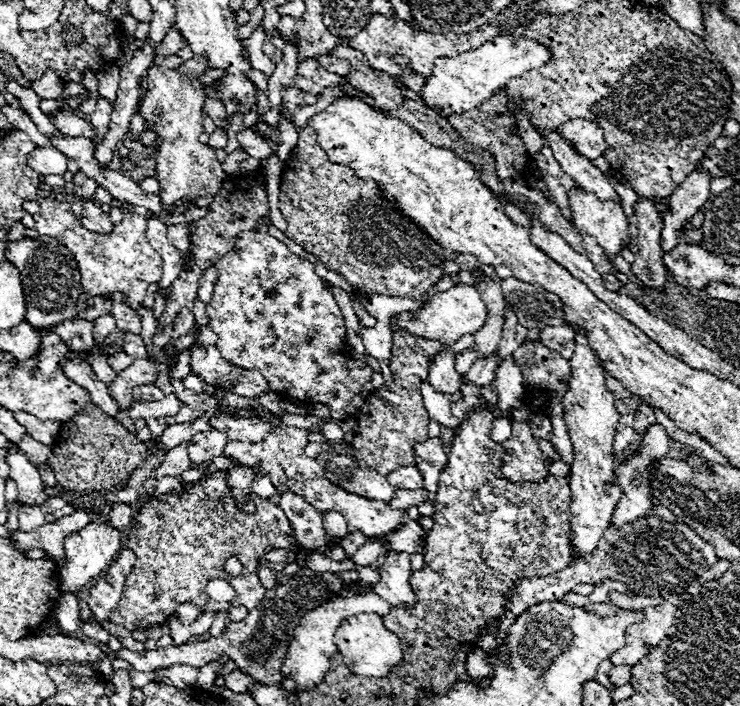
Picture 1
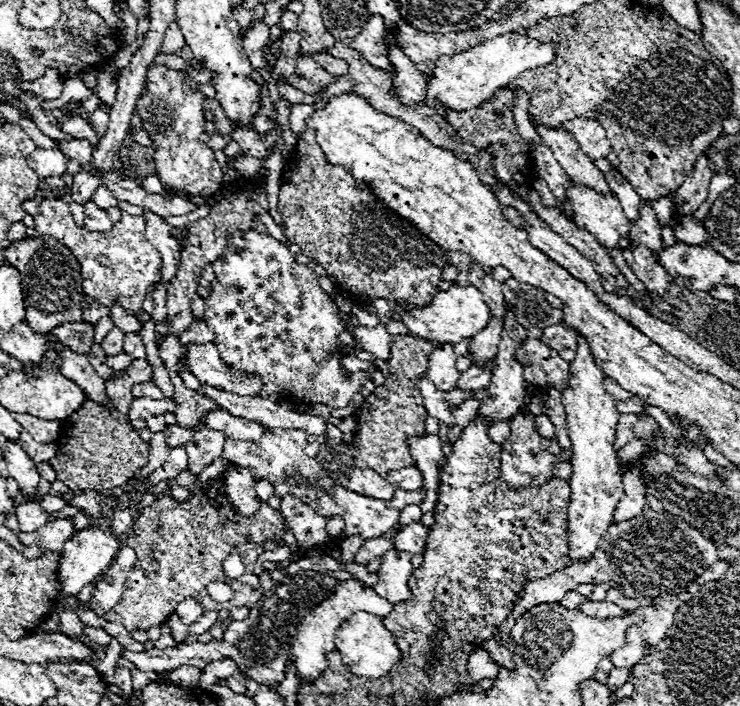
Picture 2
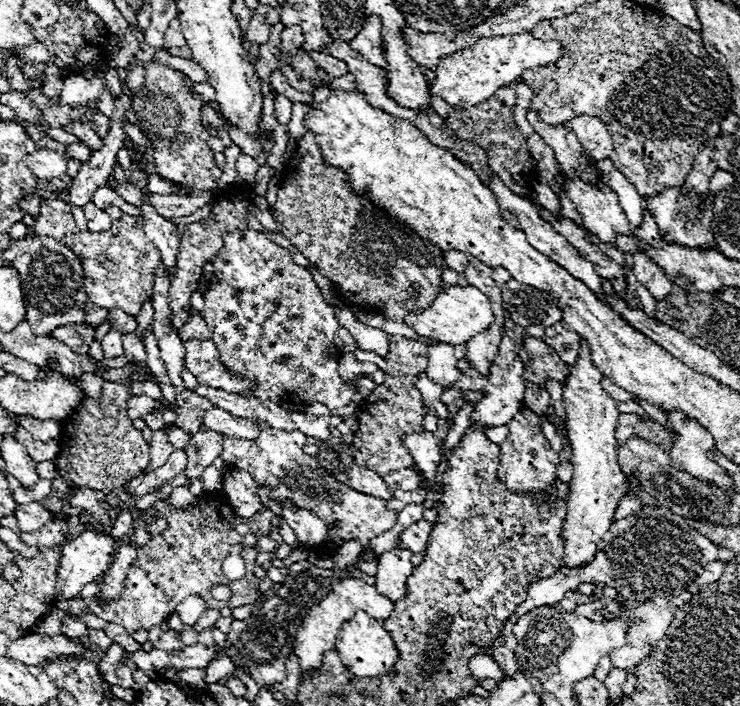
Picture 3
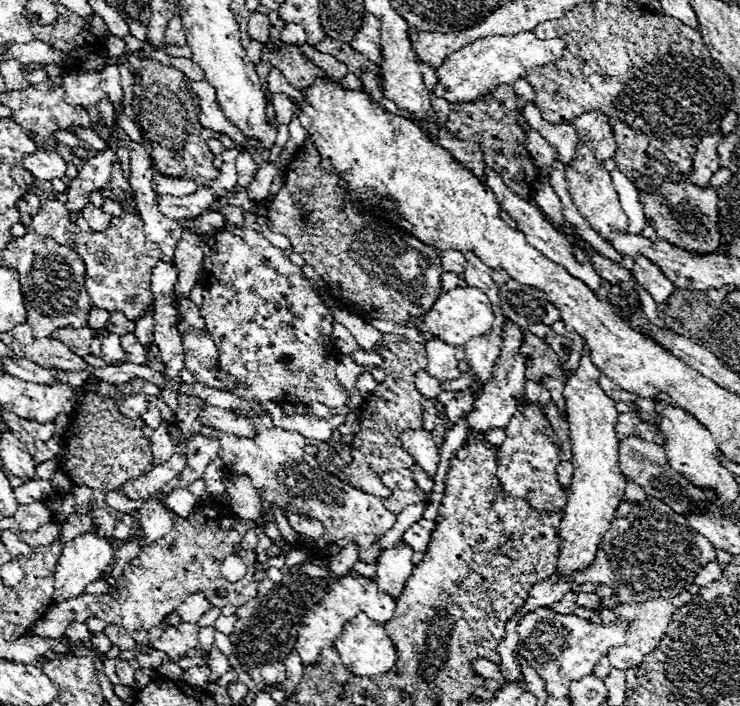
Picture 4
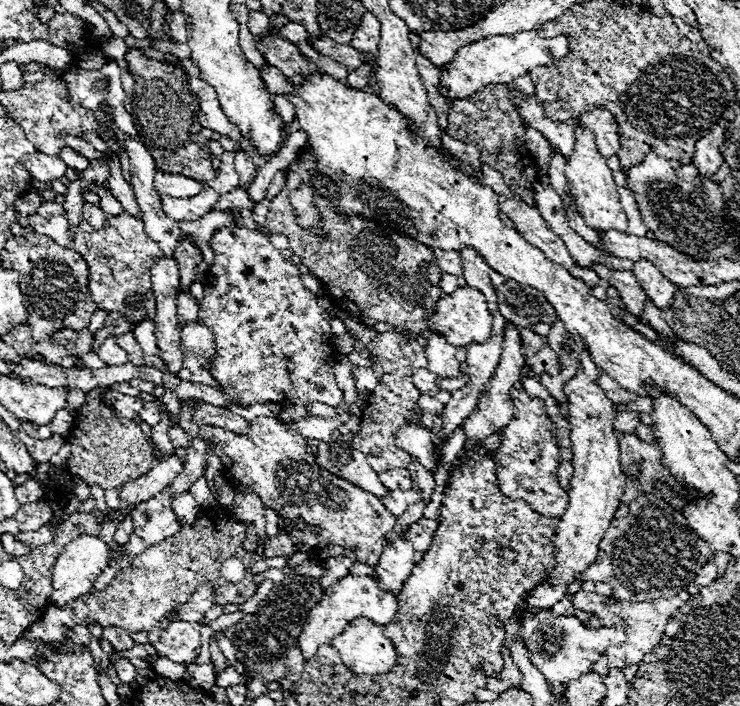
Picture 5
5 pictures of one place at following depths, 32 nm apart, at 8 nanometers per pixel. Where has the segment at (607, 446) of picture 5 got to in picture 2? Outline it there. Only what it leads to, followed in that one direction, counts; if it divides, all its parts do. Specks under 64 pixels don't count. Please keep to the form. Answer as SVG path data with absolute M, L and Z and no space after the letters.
M578 336L578 350L576 358L570 364L570 380L568 386L562 394L562 404L566 410L566 430L572 442L572 478L570 478L570 506L568 506L568 524L566 524L566 536L568 536L568 566L590 560L598 548L598 540L604 536L608 526L614 520L614 510L618 500L624 496L624 484L622 484L622 472L620 464L616 460L616 450L614 450L614 432L618 426L618 416L620 412L616 410L616 400L604 390L602 386L604 372L596 366L592 358L592 350L586 342L584 336Z

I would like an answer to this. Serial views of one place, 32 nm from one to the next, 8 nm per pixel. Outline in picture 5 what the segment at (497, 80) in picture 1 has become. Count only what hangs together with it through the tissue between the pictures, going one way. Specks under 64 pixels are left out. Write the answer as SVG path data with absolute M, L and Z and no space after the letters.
M524 30L512 36L488 36L458 50L458 56L440 76L438 92L450 100L462 100L488 84L510 84L536 66L546 66L568 54L568 36L540 38L536 30Z

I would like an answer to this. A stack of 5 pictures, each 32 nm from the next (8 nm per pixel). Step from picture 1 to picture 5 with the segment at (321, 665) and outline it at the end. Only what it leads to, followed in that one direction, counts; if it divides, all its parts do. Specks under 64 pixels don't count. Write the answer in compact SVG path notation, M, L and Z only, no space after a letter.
M348 574L340 578L332 588L328 588L322 600L310 610L304 622L304 628L298 636L298 646L304 658L310 658L316 654L320 644L330 644L330 640L338 636L346 628L346 624L350 624L352 620L366 616L368 620L374 620L380 626L386 626L386 624L392 624L392 620L396 620L396 612L398 612L396 594L382 590L376 576L350 576Z

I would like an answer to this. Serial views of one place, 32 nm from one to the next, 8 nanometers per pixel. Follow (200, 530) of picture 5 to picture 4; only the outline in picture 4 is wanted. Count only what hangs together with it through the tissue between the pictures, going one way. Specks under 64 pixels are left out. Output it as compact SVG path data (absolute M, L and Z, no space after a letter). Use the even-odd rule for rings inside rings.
M216 502L212 506L200 504L190 520L178 518L174 514L174 522L176 522L176 530L170 532L168 536L164 536L162 540L148 544L146 550L142 550L134 558L132 573L123 573L120 576L117 596L110 596L108 593L82 594L78 596L78 600L68 600L66 604L52 604L46 610L46 614L42 616L42 620L36 620L34 626L30 626L26 636L40 636L40 638L50 638L50 640L64 638L64 632L72 622L84 624L90 616L100 618L106 624L122 626L124 630L128 630L132 634L138 630L150 630L154 626L160 626L160 622L168 614L172 614L178 608L178 604L182 604L186 600L186 596L190 596L198 590L210 592L210 602L220 608L228 606L228 604L242 606L258 594L258 582L254 582L254 566L252 566L256 560L254 550L240 548L236 552L248 566L248 574L240 582L228 582L220 574L220 564L230 554L234 554L234 550L240 546L246 530L256 526L254 522L234 518L232 512L220 502ZM220 588L226 590L224 598L218 598L214 594L214 590L220 590Z

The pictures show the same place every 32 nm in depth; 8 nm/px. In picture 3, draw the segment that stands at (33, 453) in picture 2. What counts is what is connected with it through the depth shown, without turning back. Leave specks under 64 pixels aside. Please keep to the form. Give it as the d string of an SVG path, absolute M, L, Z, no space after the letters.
M10 413L9 416L12 422L18 425L16 439L20 440L22 444L26 444L30 456L34 456L36 462L44 462L44 460L54 460L54 458L56 458L56 454L60 452L60 444L58 444L58 440L38 442L38 440L34 440L34 438L32 438L32 436L18 424L13 413Z

